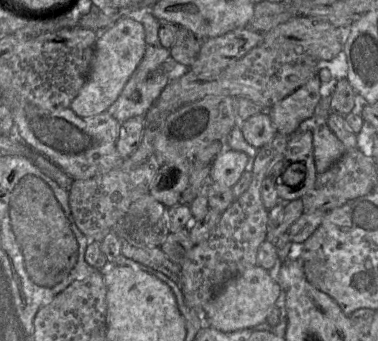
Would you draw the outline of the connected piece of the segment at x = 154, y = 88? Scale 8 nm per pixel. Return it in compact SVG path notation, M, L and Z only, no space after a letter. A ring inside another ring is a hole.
M148 46L144 58L132 74L117 100L108 108L107 113L121 124L136 116L144 116L155 104L163 89L171 80L180 78L188 68L171 59L170 50L162 46ZM160 69L155 76L155 72Z

